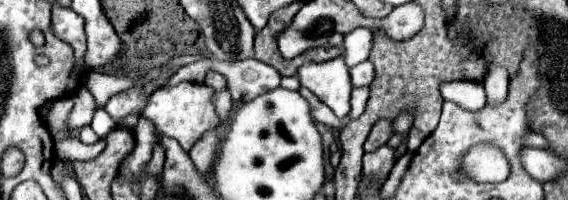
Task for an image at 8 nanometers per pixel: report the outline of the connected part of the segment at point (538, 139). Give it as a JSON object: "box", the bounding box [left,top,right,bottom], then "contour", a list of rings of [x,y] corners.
{"box":[524,132,548,149],"contour":[[[529,132],[524,139],[524,143],[527,147],[537,147],[540,149],[547,149],[548,142],[542,134],[535,132]]]}

